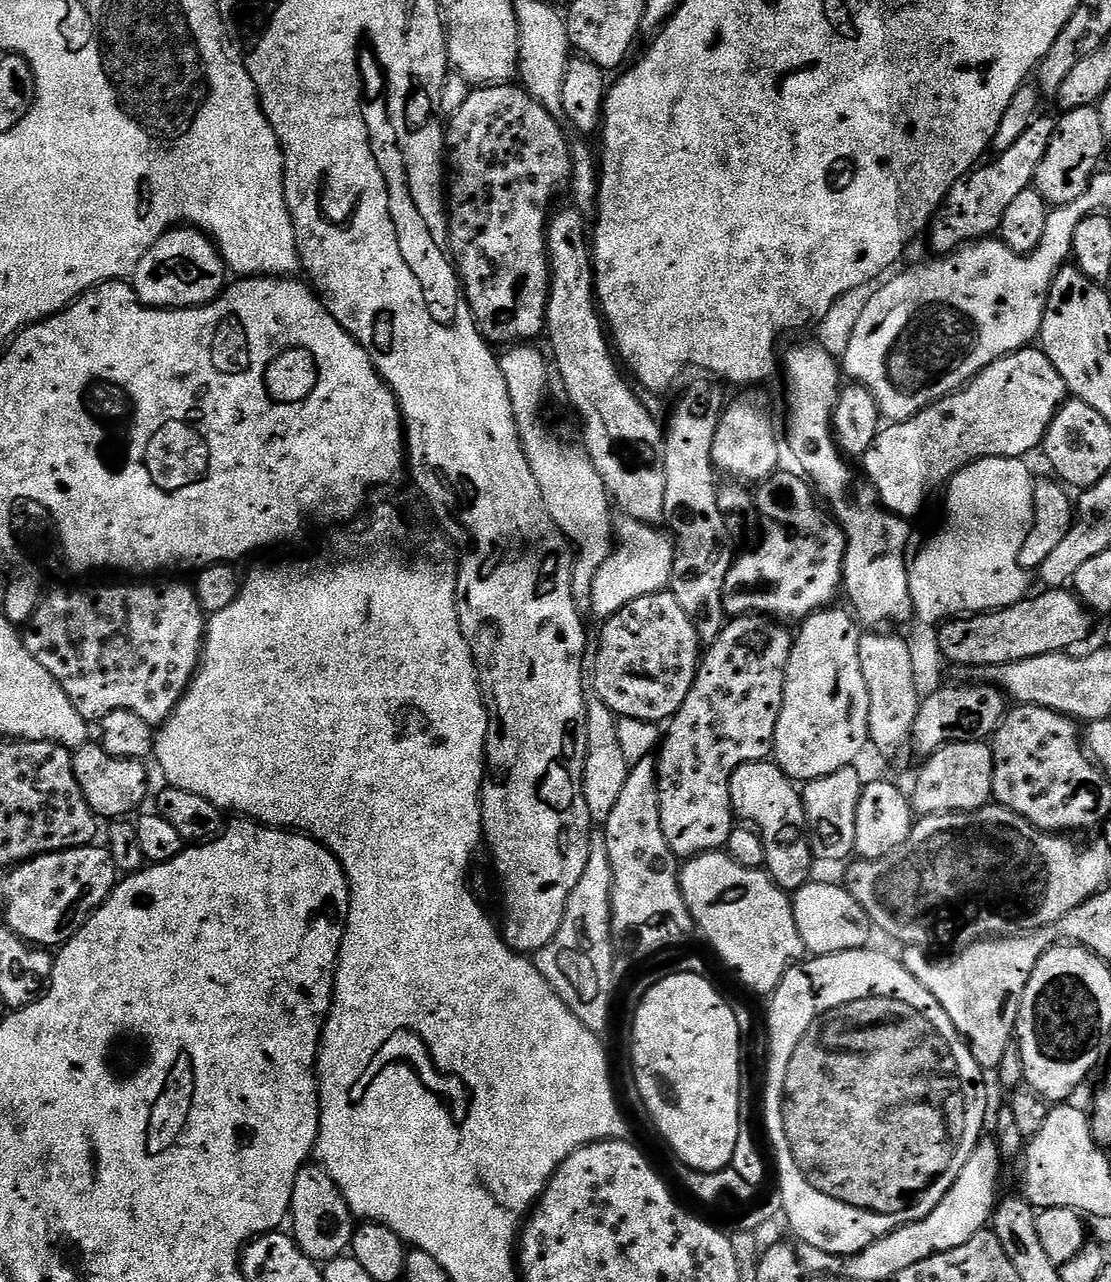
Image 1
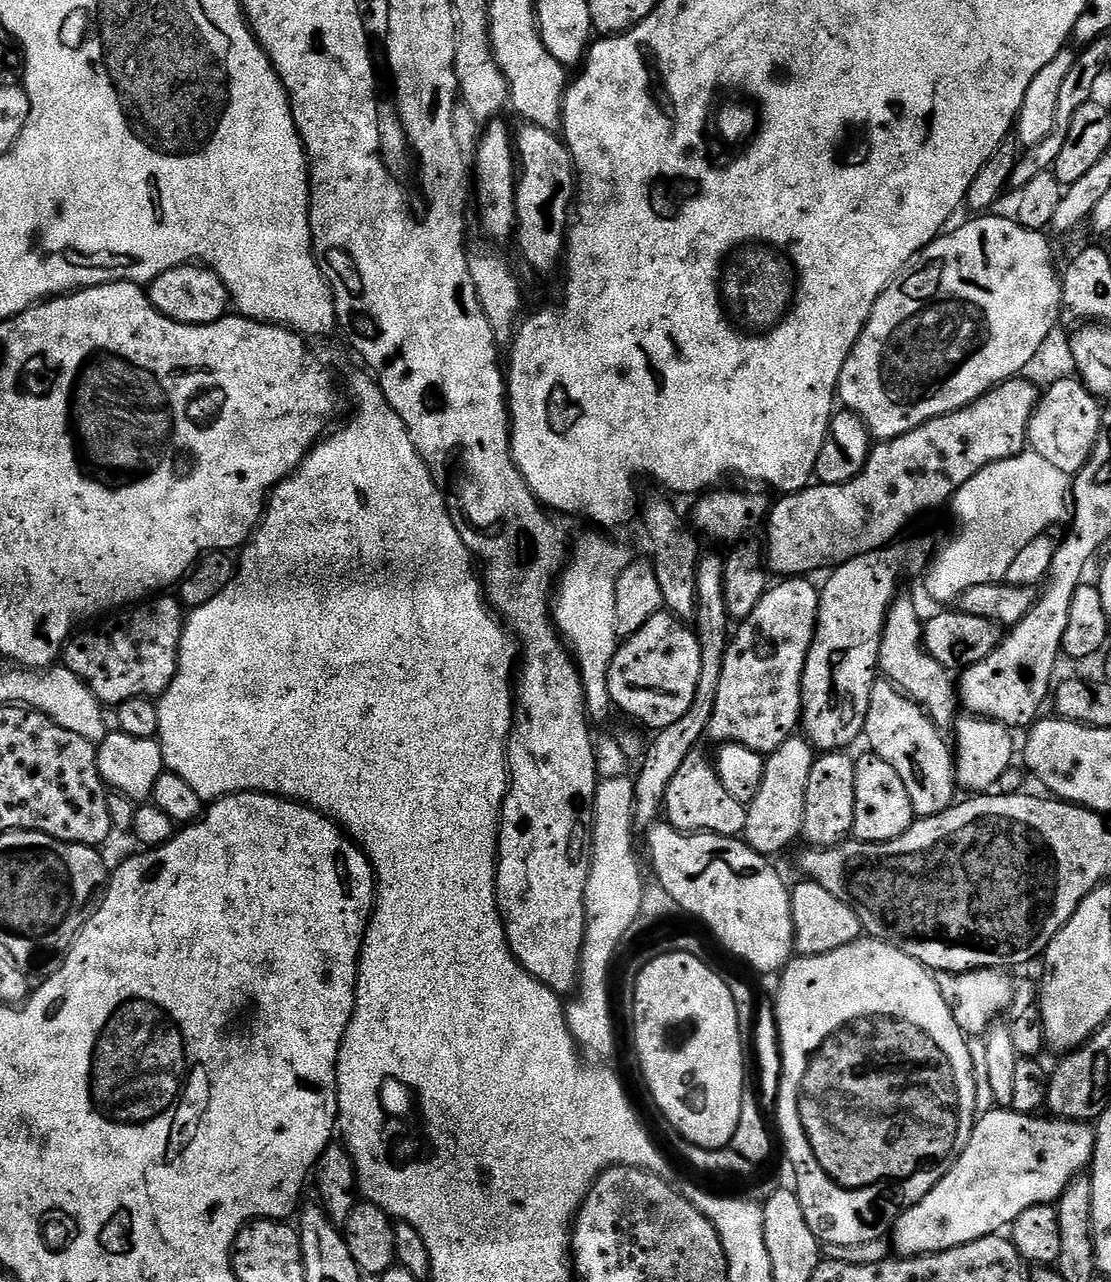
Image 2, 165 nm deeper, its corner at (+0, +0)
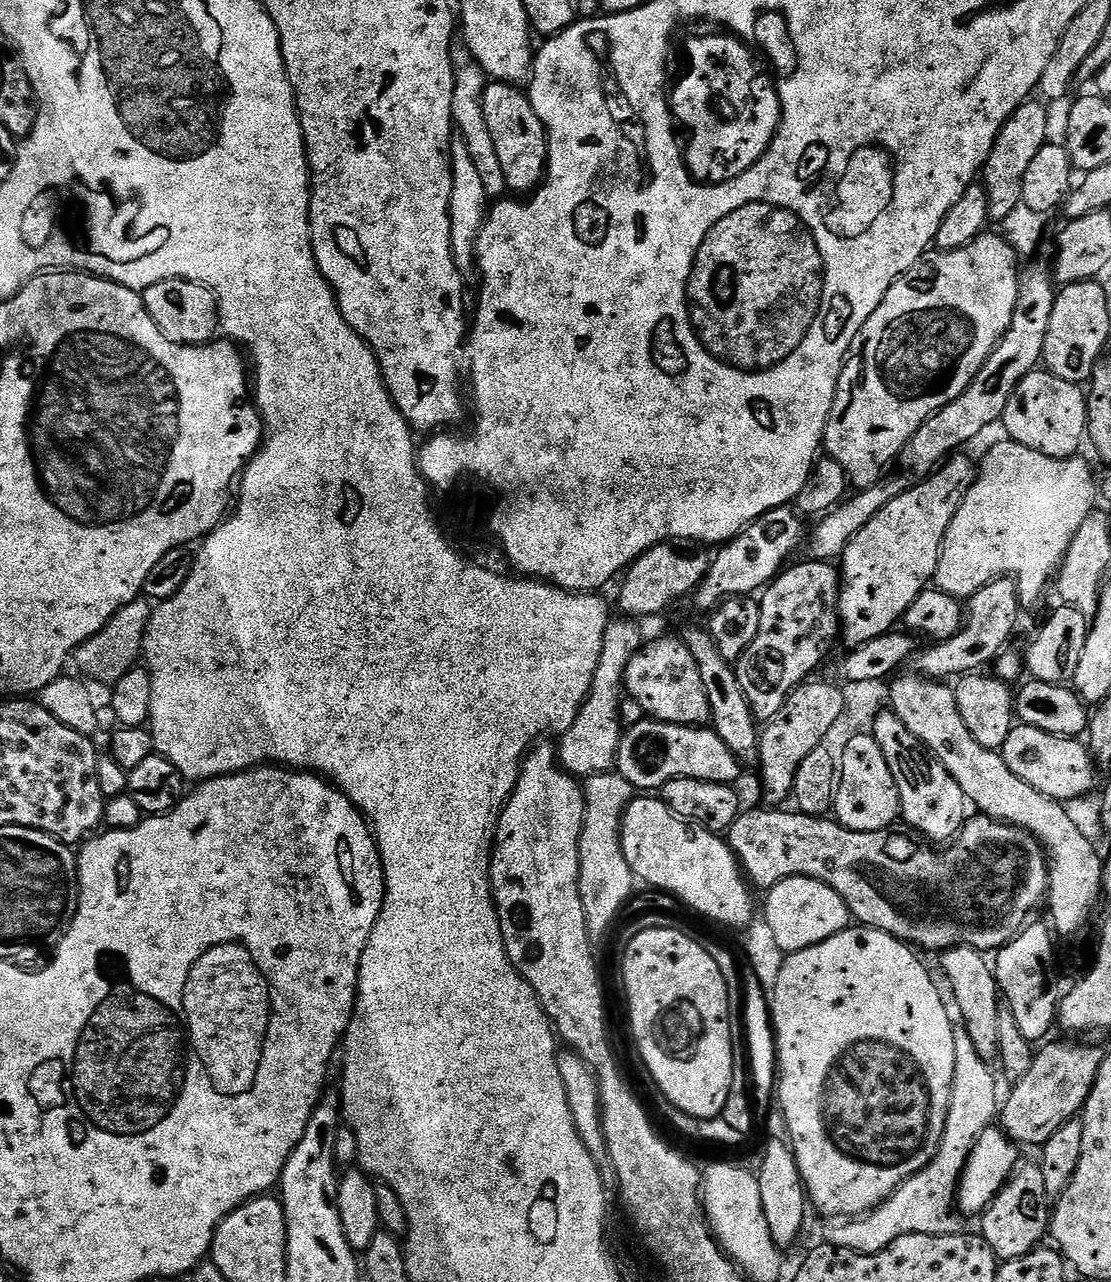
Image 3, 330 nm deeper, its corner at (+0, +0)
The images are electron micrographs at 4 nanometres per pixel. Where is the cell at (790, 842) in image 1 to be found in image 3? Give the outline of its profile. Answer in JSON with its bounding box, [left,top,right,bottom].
[615,718,741,790]

